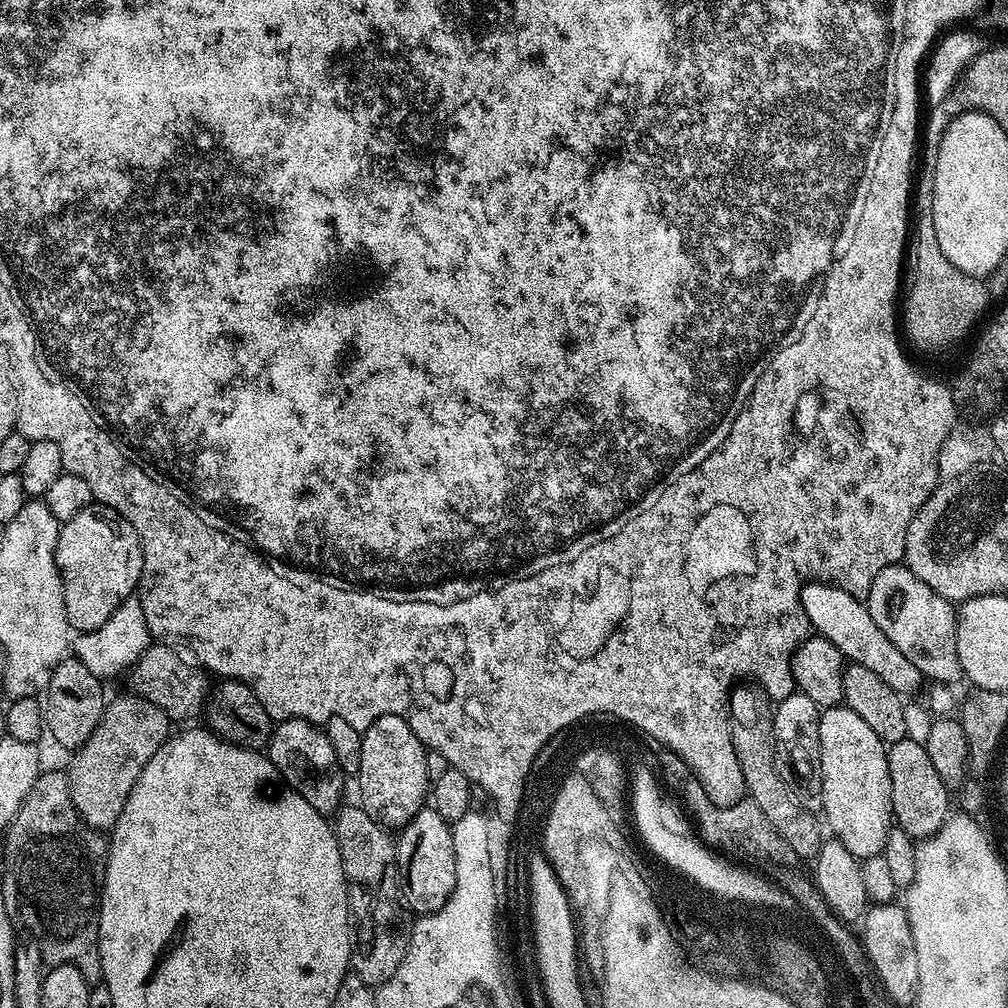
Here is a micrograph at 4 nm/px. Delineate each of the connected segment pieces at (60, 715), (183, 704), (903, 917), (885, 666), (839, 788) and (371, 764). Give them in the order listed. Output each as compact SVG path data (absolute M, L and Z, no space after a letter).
M65 658L54 670L46 695L42 700L47 735L53 736L64 748L75 750L83 746L94 734L106 707L106 695L101 677L90 674L86 666L75 658Z
M159 642L149 643L147 650L132 663L126 673L131 695L154 702L173 721L188 720L205 711L210 697L209 677L195 663L183 660L177 649Z
M896 902L873 903L862 917L862 945L876 980L888 984L897 1000L907 1001L918 983L918 950L914 950L914 934L906 910Z
M808 582L800 589L800 601L806 610L809 625L819 635L825 636L844 655L845 661L866 666L866 670L878 674L886 686L890 686L895 692L907 694L916 692L922 683L922 677L918 666L878 630L878 622L870 618L870 610L867 603L859 596L852 596L846 590L842 590L836 584L827 582Z
M846 706L823 709L820 713L820 786L827 827L842 838L842 844L863 862L883 853L888 832L894 827L890 798L888 749L854 710Z
M383 716L374 721L362 734L362 766L358 783L360 783L360 797L358 803L385 828L399 829L412 819L415 812L425 807L426 797L430 792L430 775L428 776L428 756L424 743L416 737L414 730L402 718L397 716Z

